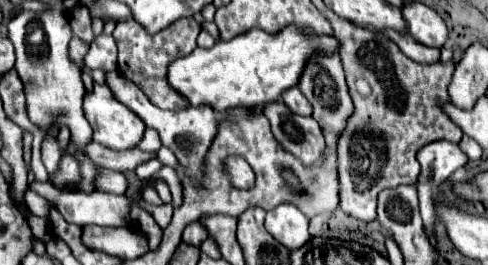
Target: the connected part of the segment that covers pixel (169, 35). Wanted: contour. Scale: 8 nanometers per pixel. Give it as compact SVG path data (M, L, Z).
M134 19L122 21L112 33L118 45L118 71L122 71L122 75L126 75L126 79L130 79L134 85L138 85L156 107L170 111L186 109L186 99L182 99L182 95L178 95L178 91L172 91L170 83L166 83L166 67L170 61L178 59L178 55L188 55L194 51L198 33L200 25L196 19L178 19L158 35L146 35L146 29L140 23L134 23Z

